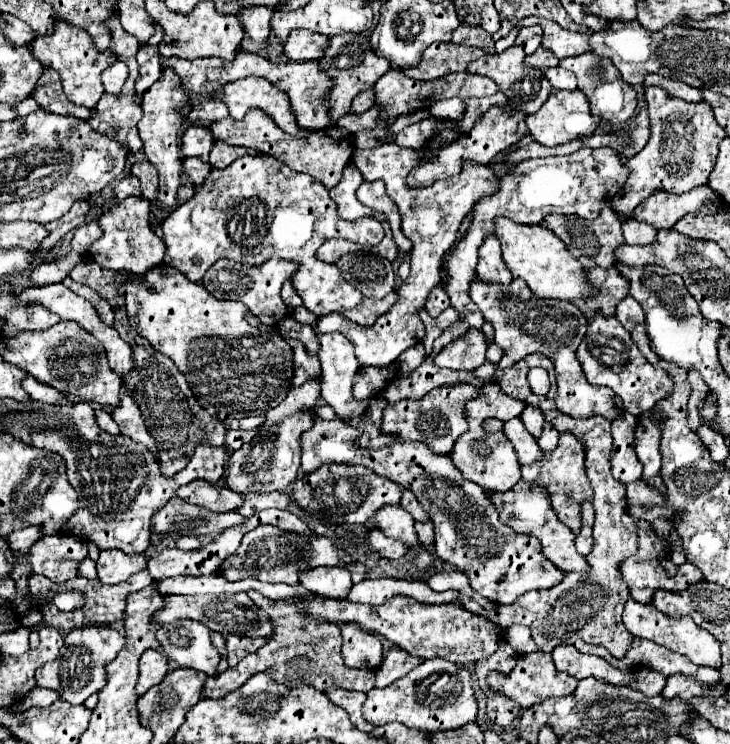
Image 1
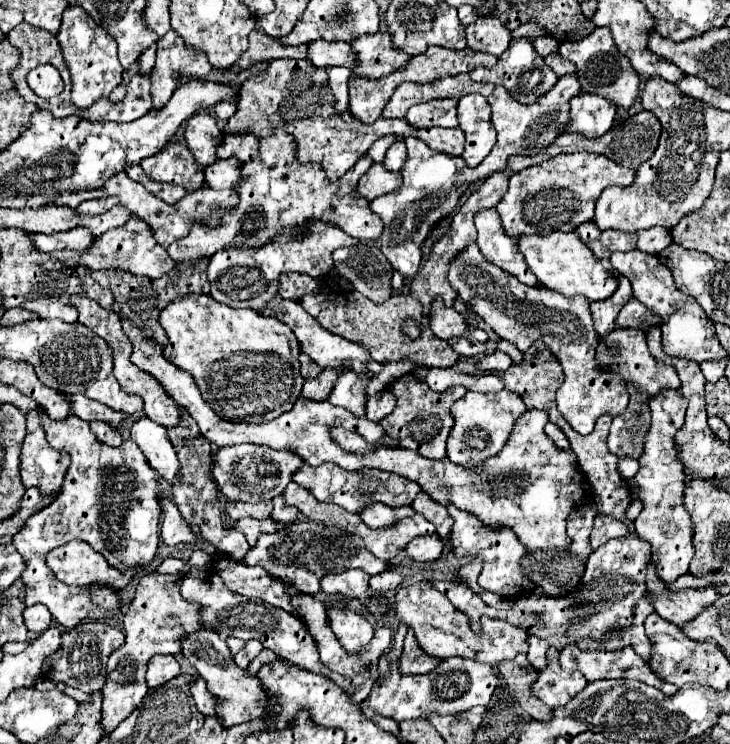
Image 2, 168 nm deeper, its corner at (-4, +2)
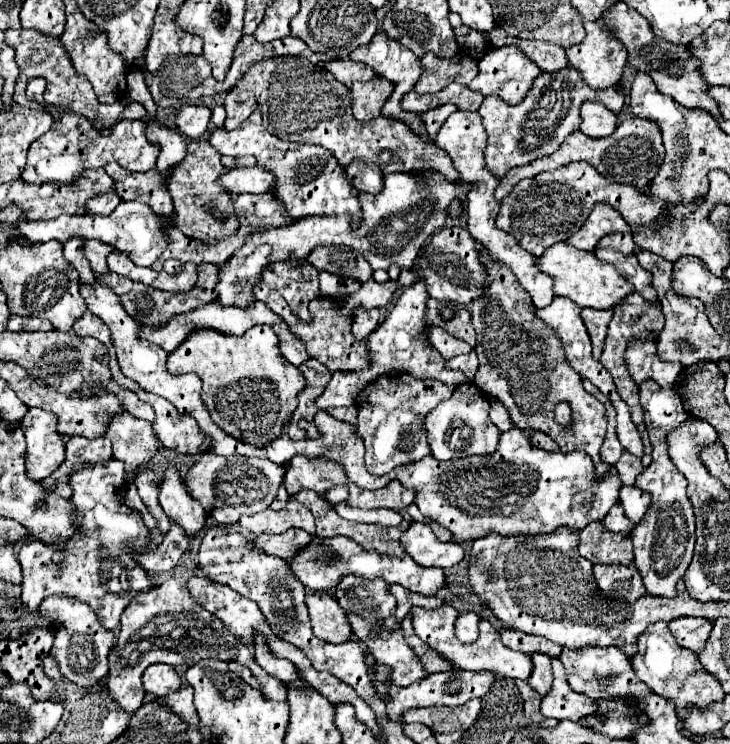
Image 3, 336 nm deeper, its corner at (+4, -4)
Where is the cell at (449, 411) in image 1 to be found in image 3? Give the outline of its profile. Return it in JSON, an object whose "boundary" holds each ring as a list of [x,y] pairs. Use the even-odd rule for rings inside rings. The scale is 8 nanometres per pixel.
{"boundary":[[[388,372],[368,384],[356,398],[358,434],[364,438],[368,472],[388,474],[396,466],[426,458],[430,454],[430,446],[424,434],[424,418],[450,396],[450,386],[436,380],[418,380],[406,372]]]}

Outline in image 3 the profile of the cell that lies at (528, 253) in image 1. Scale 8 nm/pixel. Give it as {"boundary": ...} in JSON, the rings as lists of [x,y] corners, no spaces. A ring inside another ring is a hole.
{"boundary":[[[556,242],[552,244],[540,258],[534,258],[536,268],[542,270],[544,274],[552,276],[554,280],[554,294],[558,296],[568,296],[574,300],[580,308],[612,308],[618,302],[622,302],[624,296],[632,292],[632,284],[620,276],[620,272],[602,260],[598,260],[592,252],[578,250],[570,246],[568,242]]]}

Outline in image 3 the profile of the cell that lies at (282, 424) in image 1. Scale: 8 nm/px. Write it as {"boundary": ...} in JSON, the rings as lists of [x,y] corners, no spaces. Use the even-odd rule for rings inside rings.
{"boundary":[[[208,452],[202,454],[196,464],[190,466],[188,474],[184,476],[184,482],[192,498],[196,498],[218,524],[234,524],[242,514],[256,514],[270,506],[282,484],[284,472],[284,466],[278,466],[270,460],[246,458],[240,454],[224,458]]]}

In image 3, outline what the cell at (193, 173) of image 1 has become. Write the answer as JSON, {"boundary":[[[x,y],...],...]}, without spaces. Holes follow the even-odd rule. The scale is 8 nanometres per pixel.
{"boundary":[[[258,166],[254,168],[230,168],[226,170],[216,182],[228,190],[228,194],[262,194],[272,188],[274,176],[266,170],[260,170]]]}

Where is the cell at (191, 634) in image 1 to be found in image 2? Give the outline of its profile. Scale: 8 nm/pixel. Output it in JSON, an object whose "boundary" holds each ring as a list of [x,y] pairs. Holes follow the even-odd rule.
{"boundary":[[[200,630],[182,640],[182,654],[186,660],[198,670],[198,674],[206,680],[208,692],[216,698],[216,718],[224,728],[232,728],[242,722],[256,720],[264,716],[268,706],[268,694],[264,692],[258,676],[248,674],[248,670],[236,668],[234,656],[228,644],[212,630]]]}

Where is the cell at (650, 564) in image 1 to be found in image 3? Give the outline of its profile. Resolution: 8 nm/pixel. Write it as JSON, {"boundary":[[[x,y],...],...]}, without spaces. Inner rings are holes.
{"boundary":[[[674,618],[668,622],[668,628],[682,648],[698,652],[704,648],[712,622],[708,618]]]}

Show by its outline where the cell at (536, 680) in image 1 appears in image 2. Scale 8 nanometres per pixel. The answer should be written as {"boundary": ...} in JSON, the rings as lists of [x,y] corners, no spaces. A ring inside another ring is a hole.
{"boundary":[[[556,648],[548,650],[548,666],[538,672],[538,680],[532,686],[532,694],[550,708],[566,706],[588,684],[580,672],[564,672],[558,664],[558,656],[560,652]]]}

